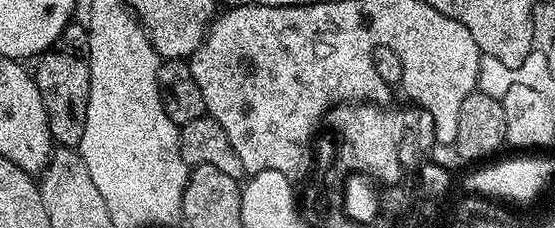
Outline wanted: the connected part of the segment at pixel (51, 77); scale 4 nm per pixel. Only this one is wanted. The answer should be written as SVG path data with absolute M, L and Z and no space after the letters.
M72 22L57 38L57 42L38 57L39 65L33 68L35 85L43 99L45 118L49 118L49 130L52 141L64 148L78 149L81 134L85 134L85 118L89 110L89 86L91 85L91 67L89 66L89 38L82 23Z

